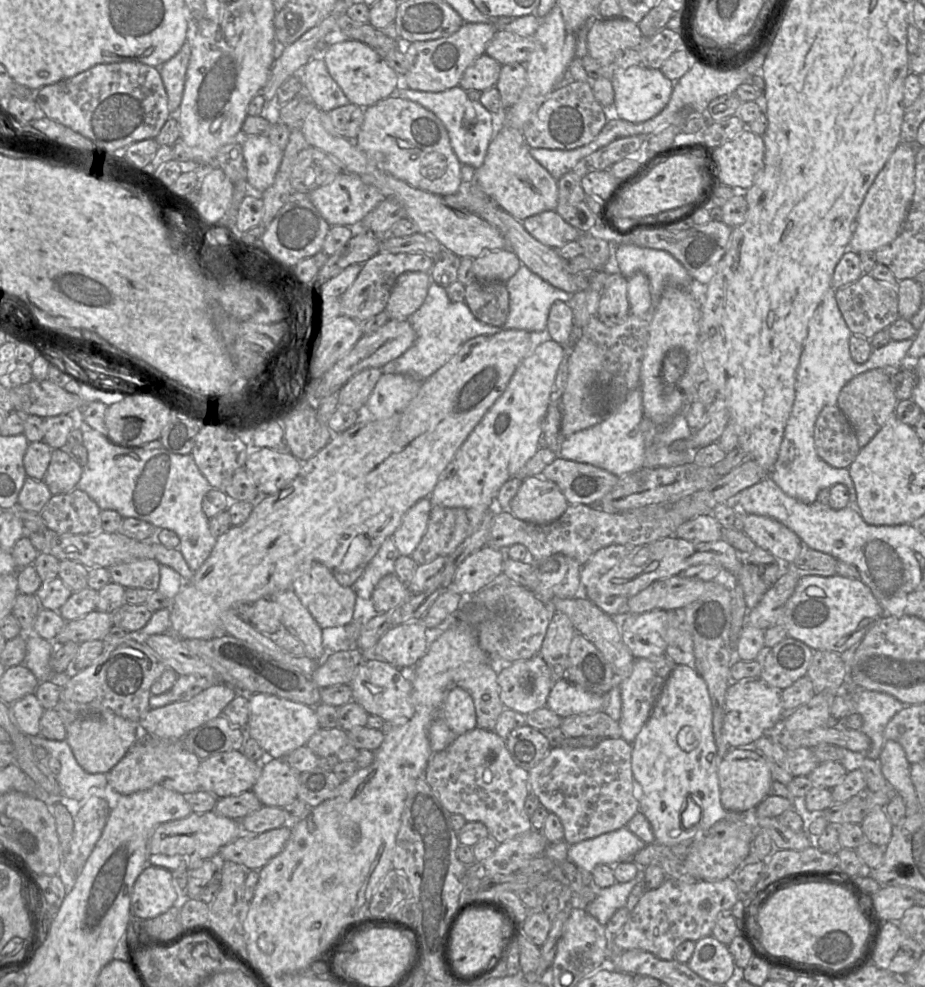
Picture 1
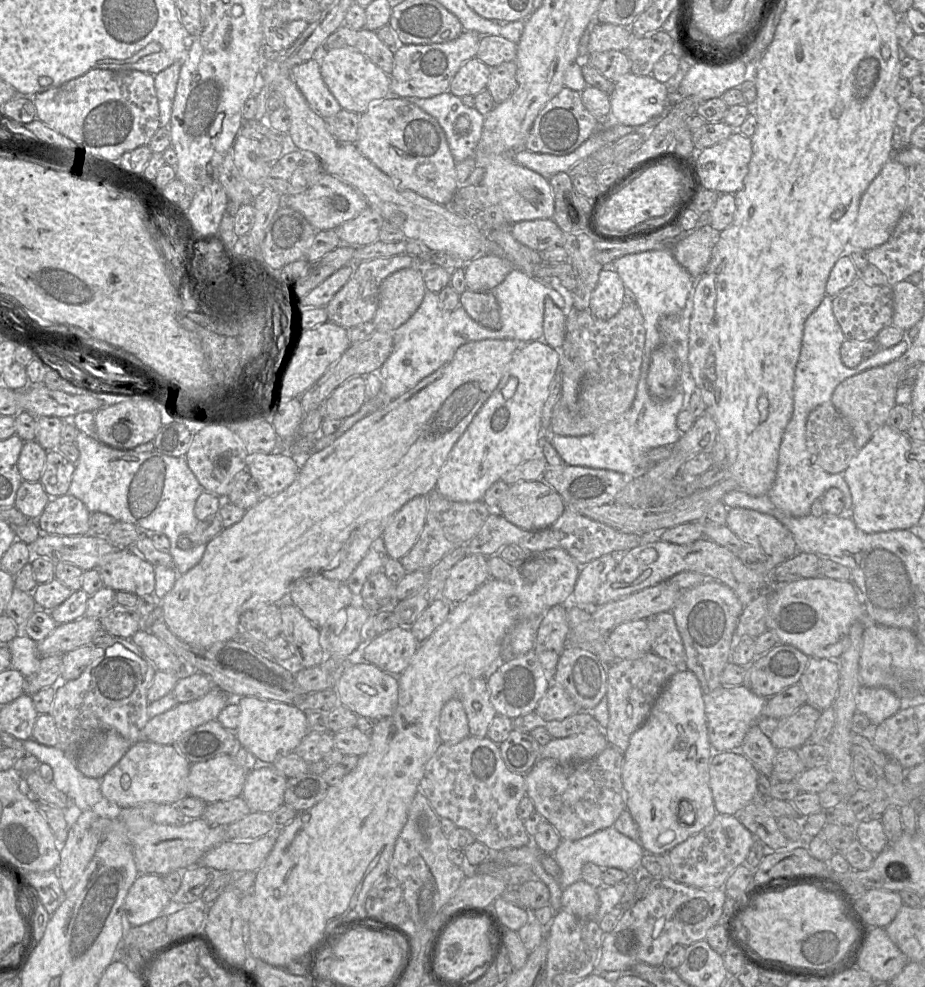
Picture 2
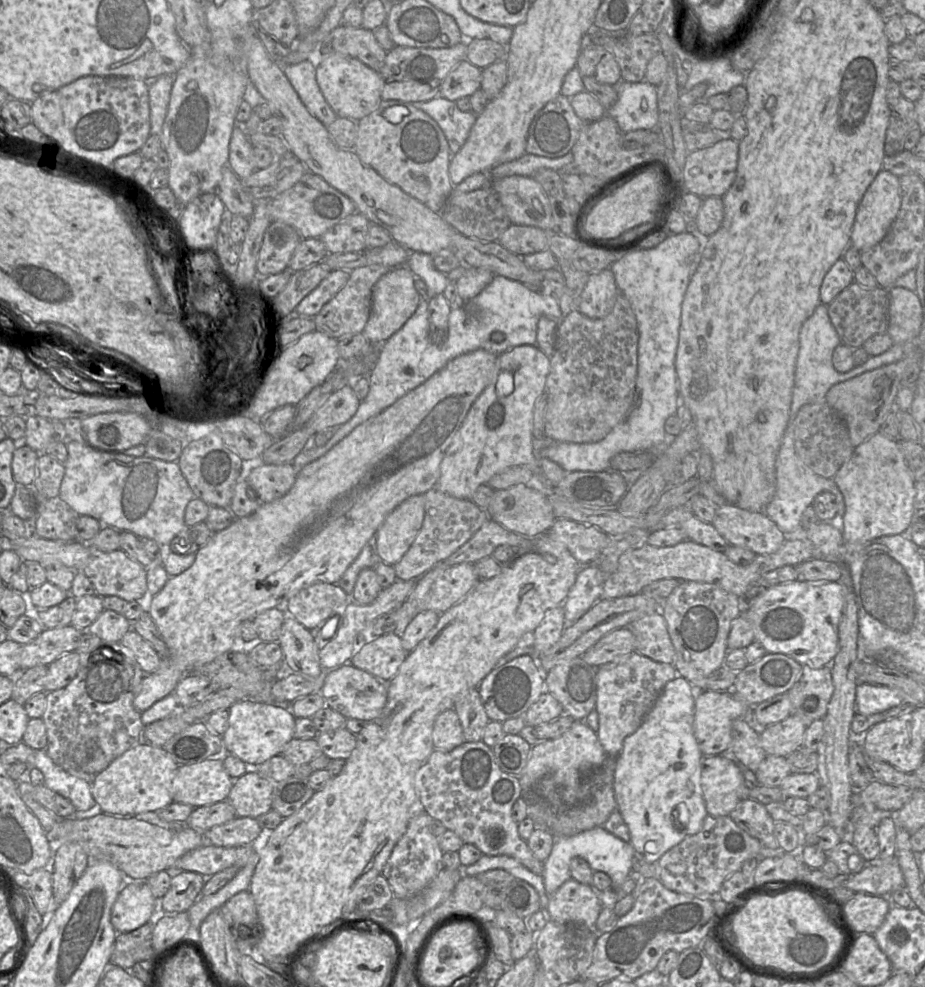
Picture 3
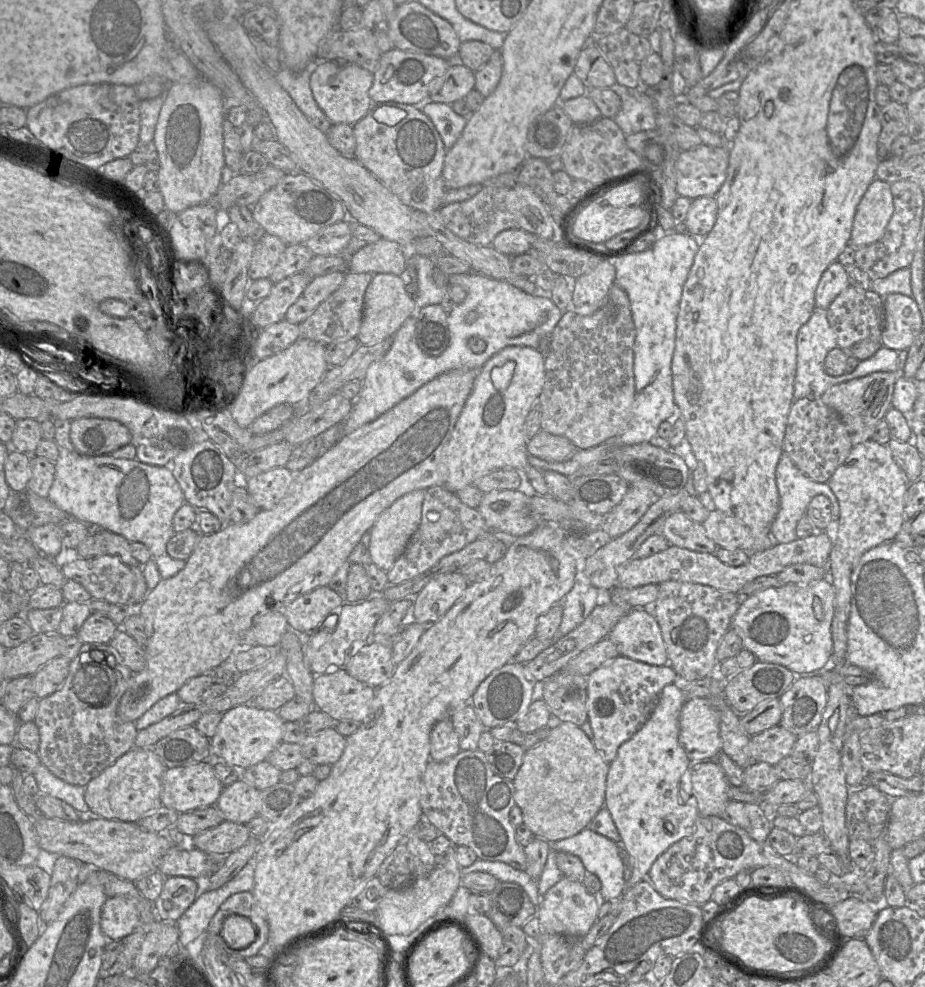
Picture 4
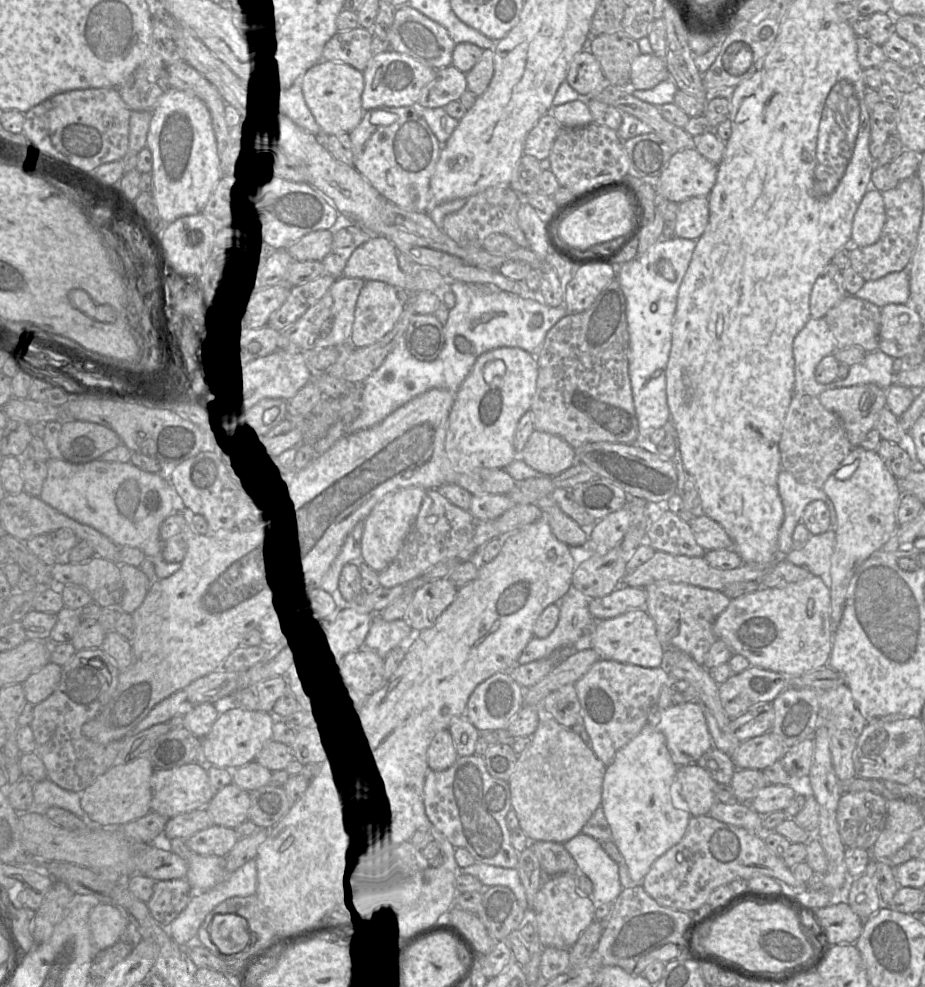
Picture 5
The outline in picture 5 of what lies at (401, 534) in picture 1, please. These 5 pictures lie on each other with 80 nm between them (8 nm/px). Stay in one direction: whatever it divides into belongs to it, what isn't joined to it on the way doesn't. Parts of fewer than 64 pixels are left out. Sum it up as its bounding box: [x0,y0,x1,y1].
[361,486,426,572]

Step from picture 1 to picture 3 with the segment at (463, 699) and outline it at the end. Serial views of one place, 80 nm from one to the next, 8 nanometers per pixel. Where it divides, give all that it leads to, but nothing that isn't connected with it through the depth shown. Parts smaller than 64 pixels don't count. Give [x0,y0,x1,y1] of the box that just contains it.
[433,708,465,752]

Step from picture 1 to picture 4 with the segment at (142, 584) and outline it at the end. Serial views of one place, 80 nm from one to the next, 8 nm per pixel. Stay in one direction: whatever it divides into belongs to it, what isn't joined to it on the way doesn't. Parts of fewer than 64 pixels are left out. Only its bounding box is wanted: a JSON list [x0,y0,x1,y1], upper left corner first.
[60,556,134,605]

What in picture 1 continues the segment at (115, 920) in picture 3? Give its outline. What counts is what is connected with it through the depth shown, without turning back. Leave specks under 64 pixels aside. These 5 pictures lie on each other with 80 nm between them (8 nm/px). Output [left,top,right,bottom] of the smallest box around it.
[131,865,185,920]

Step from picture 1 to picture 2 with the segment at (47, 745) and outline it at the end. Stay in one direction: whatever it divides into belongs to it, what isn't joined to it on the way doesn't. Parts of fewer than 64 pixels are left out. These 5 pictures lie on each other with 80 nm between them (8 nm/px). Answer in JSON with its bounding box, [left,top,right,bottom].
[23,738,118,816]

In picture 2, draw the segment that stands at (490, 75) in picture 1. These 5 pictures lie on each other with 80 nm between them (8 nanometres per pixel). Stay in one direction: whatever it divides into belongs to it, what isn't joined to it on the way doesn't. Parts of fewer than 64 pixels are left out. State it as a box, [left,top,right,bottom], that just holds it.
[449,58,491,97]

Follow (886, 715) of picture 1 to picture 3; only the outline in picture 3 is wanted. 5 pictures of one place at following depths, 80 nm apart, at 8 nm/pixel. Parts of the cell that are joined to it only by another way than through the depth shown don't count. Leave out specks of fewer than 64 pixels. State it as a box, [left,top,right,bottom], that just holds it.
[855,683,904,715]

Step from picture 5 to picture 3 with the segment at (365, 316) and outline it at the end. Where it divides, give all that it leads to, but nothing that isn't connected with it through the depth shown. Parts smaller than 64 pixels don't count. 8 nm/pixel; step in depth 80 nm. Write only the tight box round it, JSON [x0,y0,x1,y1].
[362,266,421,345]

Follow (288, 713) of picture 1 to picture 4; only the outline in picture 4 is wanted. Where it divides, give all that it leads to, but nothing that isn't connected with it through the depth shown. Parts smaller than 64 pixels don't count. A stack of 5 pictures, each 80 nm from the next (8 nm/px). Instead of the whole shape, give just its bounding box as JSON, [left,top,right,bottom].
[210,703,284,771]

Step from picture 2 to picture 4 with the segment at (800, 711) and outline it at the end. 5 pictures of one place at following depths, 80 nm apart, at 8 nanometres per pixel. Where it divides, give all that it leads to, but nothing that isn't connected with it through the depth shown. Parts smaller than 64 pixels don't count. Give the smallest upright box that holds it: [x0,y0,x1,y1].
[747,725,797,765]

